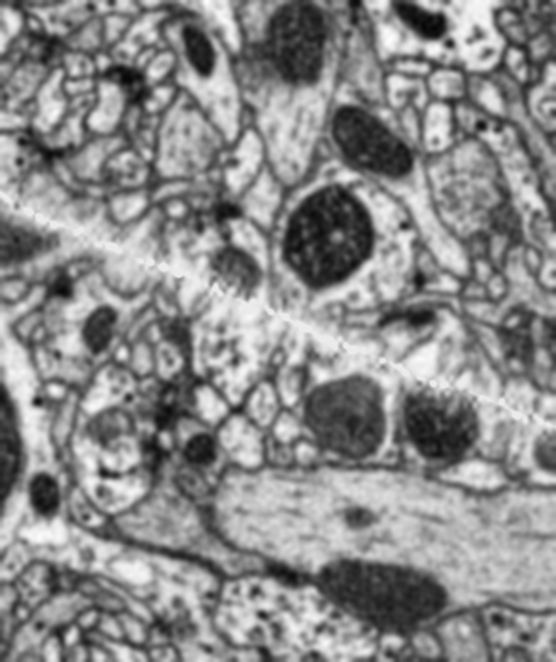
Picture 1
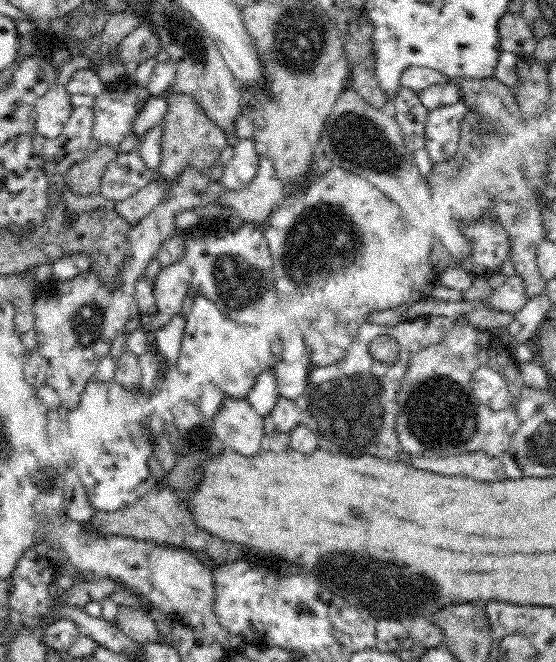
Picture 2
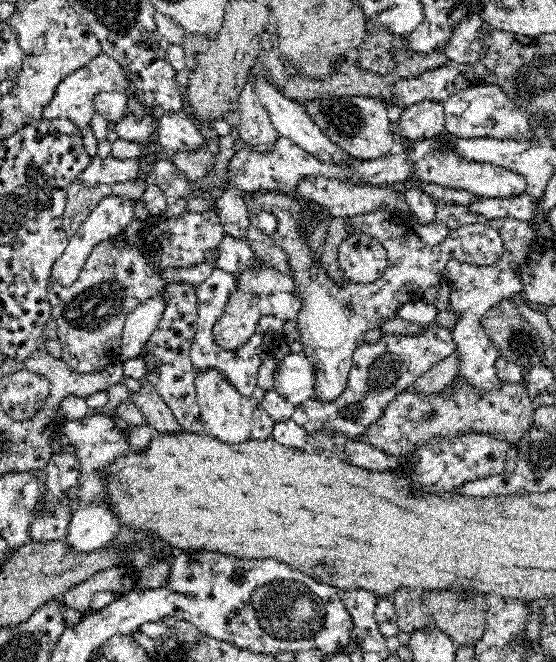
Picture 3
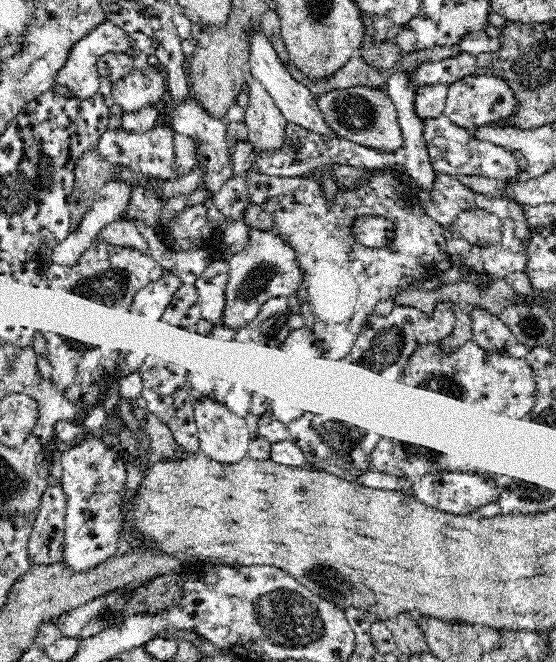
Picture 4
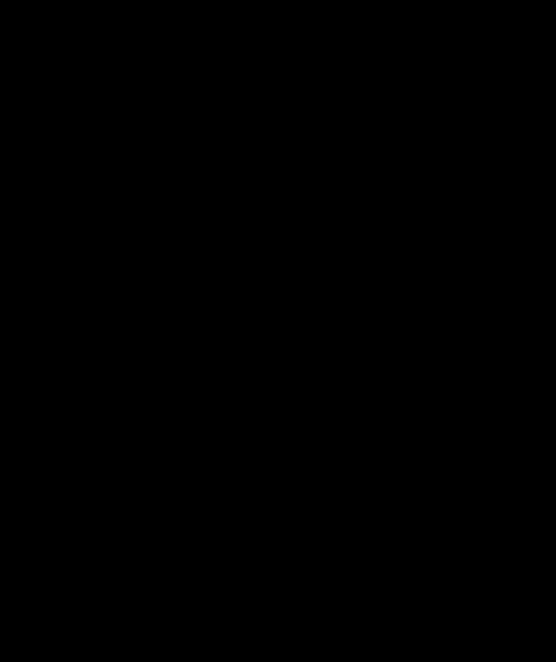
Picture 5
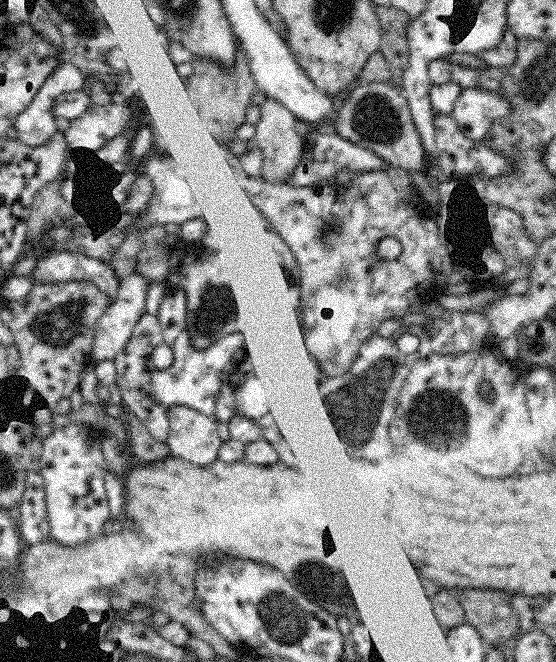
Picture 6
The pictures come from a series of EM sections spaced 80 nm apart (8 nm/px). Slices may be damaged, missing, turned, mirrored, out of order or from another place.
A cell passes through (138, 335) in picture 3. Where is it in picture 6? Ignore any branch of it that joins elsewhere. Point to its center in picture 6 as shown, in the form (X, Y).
(114, 332)

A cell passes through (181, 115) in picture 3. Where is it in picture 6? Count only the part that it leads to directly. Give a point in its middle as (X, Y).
(346, 294)

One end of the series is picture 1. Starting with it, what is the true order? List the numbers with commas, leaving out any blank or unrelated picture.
1, 2, 6, 4, 3

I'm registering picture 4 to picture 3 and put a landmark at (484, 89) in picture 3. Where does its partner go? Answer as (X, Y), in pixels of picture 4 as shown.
(488, 74)

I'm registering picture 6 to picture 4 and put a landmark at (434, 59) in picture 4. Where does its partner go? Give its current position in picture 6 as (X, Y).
(445, 62)

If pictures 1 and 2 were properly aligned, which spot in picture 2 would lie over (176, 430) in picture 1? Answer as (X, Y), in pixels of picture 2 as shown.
(175, 421)

